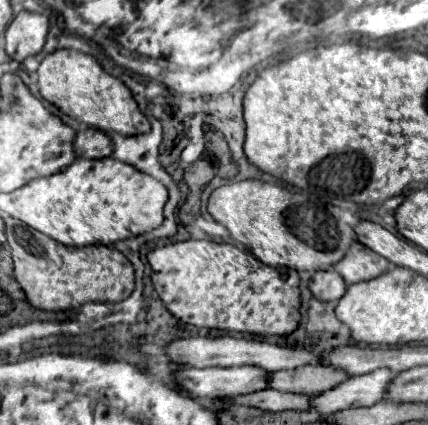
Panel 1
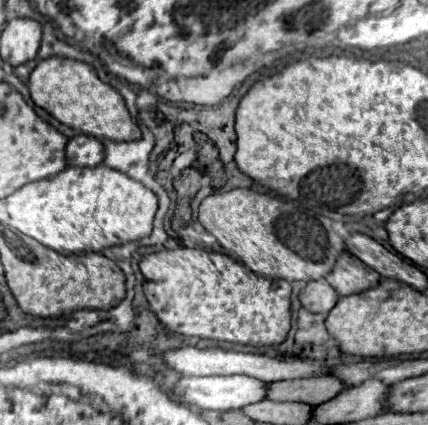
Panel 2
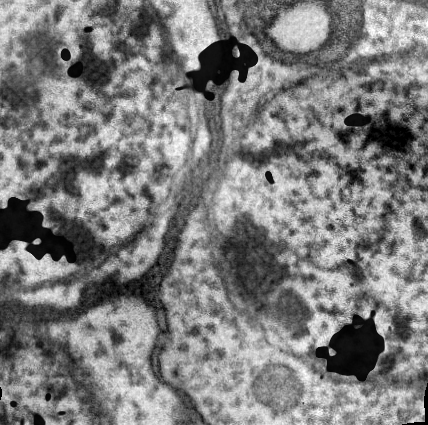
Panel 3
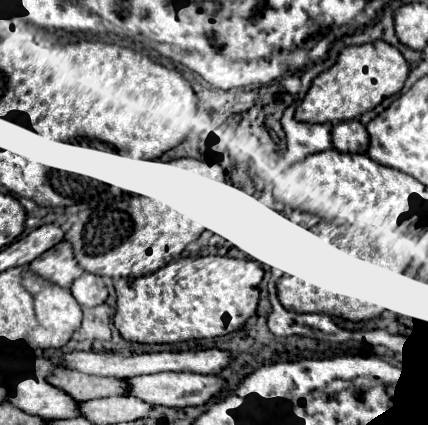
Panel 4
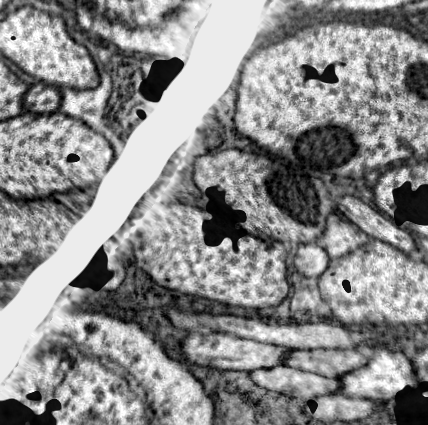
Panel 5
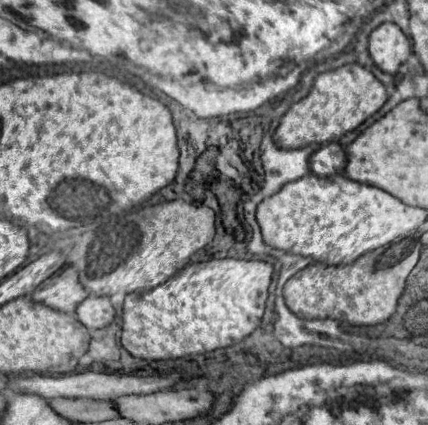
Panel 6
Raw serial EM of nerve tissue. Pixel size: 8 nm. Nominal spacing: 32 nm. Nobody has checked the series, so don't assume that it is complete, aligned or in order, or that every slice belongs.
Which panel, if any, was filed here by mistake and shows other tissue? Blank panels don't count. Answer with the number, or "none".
3

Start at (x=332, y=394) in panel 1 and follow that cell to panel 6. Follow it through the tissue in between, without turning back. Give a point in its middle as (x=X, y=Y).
(x=31, y=416)

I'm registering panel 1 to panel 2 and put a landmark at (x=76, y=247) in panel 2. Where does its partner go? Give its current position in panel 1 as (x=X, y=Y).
(x=85, y=240)

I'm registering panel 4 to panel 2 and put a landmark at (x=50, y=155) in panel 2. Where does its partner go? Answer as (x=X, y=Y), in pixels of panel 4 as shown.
(x=381, y=144)

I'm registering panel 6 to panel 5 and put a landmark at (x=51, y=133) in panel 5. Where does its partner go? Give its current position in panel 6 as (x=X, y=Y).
(x=313, y=197)

